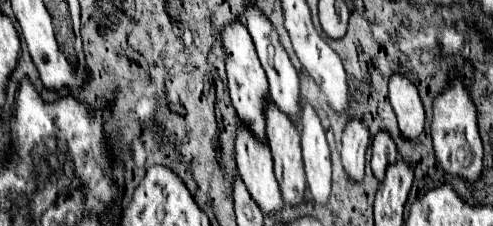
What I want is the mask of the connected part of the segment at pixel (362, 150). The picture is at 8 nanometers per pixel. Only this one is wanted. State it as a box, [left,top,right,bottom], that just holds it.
[342,120,370,184]

